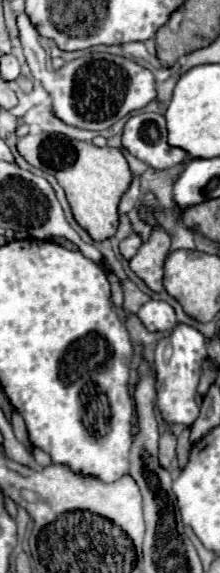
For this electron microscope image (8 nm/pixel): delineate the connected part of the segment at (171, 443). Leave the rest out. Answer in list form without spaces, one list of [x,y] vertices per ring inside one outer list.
[[[163,434],[159,440],[159,464],[163,468],[169,468],[173,458],[175,458],[175,436]]]

